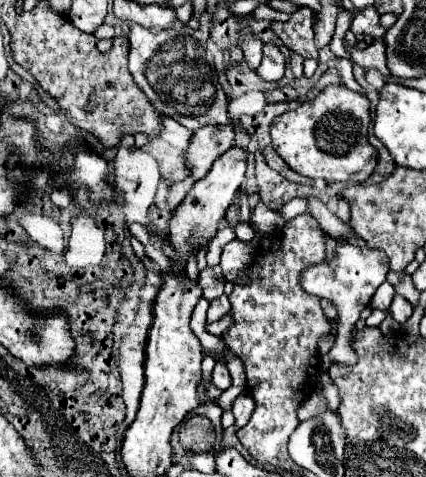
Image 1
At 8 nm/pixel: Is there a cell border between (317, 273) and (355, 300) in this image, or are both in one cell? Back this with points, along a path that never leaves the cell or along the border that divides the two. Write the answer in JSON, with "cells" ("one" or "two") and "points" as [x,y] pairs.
{"cells":"one","points":[[337,286]]}

